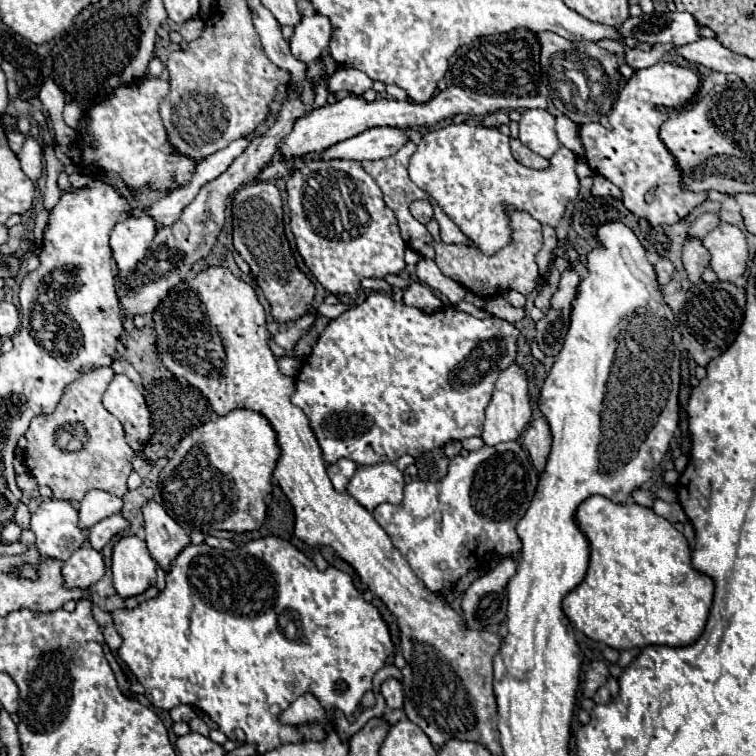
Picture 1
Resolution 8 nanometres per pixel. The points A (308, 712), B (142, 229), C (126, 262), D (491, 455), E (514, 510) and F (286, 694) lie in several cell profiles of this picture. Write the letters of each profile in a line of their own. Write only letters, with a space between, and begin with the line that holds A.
A
B C
D E
F

